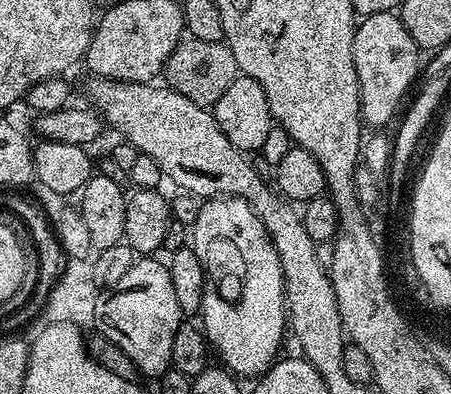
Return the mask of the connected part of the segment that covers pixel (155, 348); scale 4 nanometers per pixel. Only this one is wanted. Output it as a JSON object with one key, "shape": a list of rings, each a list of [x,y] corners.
{"shape":[[[154,257],[139,258],[107,295],[97,306],[97,334],[122,349],[143,376],[161,377],[171,370],[172,337],[184,321],[184,312],[172,289],[169,266],[157,263]]]}

